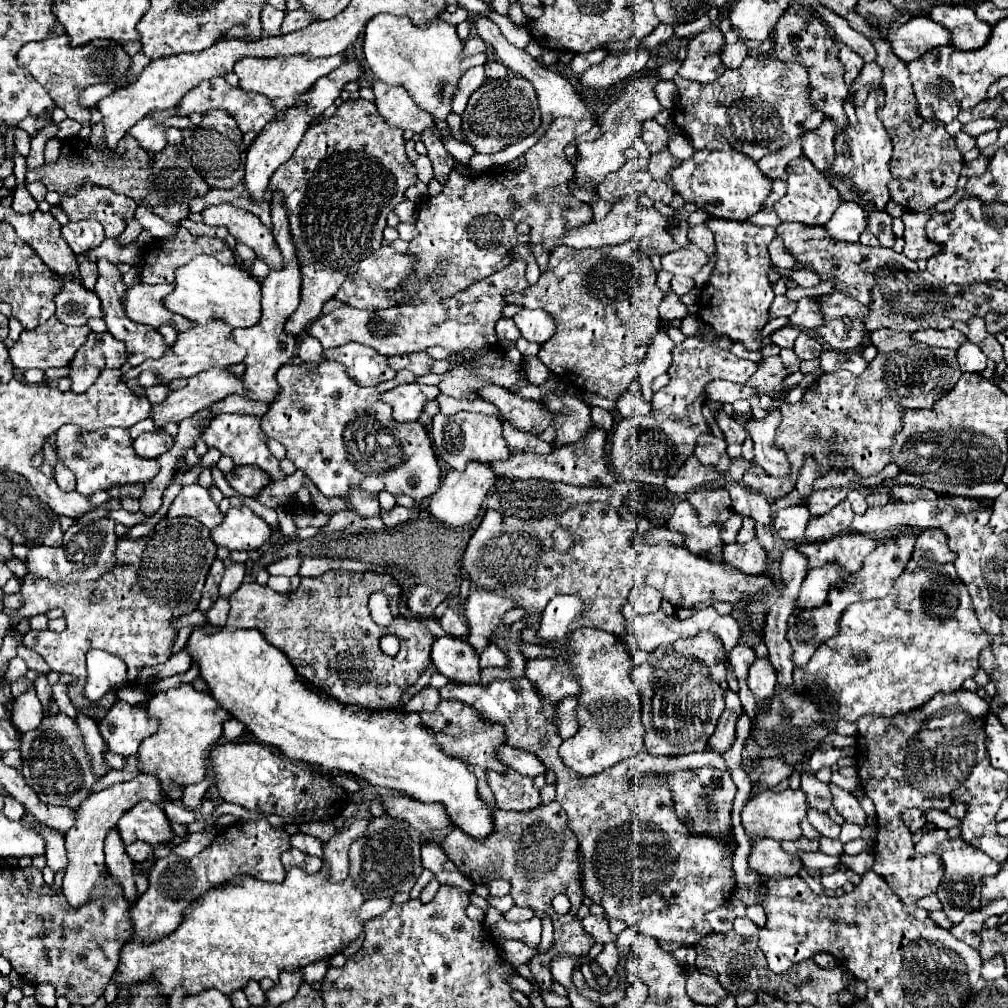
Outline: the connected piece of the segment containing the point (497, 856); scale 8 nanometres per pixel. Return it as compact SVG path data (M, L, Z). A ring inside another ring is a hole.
M554 800L550 804L540 804L528 812L496 812L496 830L482 842L468 838L462 830L454 828L446 840L444 850L448 858L456 864L456 868L474 884L488 884L494 878L502 878L512 884L512 898L516 906L528 906L532 910L542 910L552 918L554 924L554 946L550 952L536 954L528 966L540 988L544 992L550 990L554 982L548 976L548 960L552 956L586 956L592 948L592 936L586 936L580 928L580 920L576 920L576 910L582 904L584 892L580 888L580 862L578 862L578 840L572 830L566 826L566 812ZM564 894L570 898L572 906L568 914L558 914L552 908L552 898Z

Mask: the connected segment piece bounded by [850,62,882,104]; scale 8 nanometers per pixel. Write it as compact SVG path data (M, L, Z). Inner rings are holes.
M868 62L864 64L864 68L860 70L860 76L854 80L854 84L850 88L858 90L856 98L854 98L854 104L862 104L866 100L866 94L868 94L868 86L870 84L880 84L882 82L882 72L878 68L876 62Z

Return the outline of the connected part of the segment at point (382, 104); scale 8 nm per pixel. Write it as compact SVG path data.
M374 80L372 90L376 96L374 104L376 104L380 116L388 124L404 128L404 130L414 130L416 134L420 134L426 128L434 128L434 132L440 138L444 136L442 132L436 130L432 116L414 104L414 100L408 96L404 86L396 86L396 84L390 86L386 82Z

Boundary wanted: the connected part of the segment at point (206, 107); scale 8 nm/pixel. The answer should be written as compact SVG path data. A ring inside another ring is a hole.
M214 78L214 80L204 80L202 84L198 84L194 90L190 90L176 106L174 106L174 114L176 116L190 116L194 112L198 114L208 114L212 110L226 110L238 124L238 128L242 130L242 134L254 130L256 134L262 132L270 122L278 120L282 116L282 110L278 110L266 96L262 94L254 94L254 92L244 92L240 88L230 86L224 78Z

